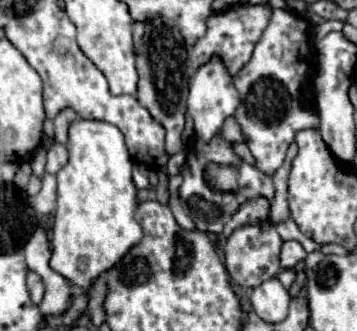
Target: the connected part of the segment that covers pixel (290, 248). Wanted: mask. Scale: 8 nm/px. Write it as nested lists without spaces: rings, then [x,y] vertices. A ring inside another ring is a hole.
[[[286,241],[282,245],[282,253],[280,253],[280,263],[282,269],[292,269],[296,263],[300,263],[306,257],[304,247],[298,241]]]

